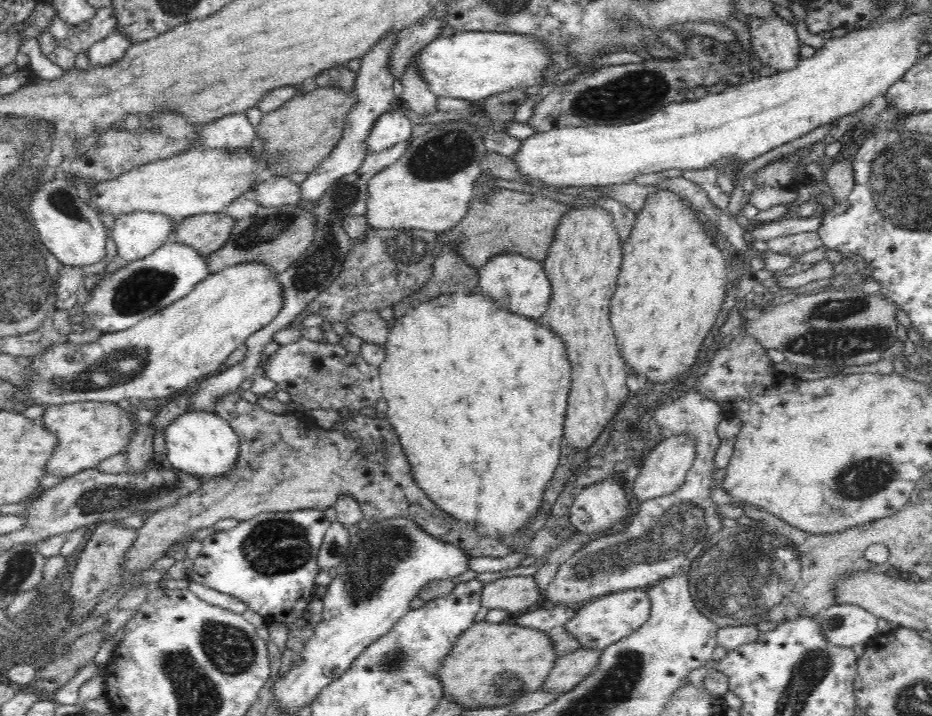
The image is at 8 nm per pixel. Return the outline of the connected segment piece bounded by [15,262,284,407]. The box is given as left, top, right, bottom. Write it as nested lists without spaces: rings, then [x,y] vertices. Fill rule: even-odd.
[[[244,262],[242,264],[236,264],[234,266],[223,268],[220,272],[210,275],[206,280],[202,280],[188,296],[184,296],[182,299],[176,299],[176,302],[169,304],[166,308],[156,311],[152,316],[140,320],[139,323],[133,324],[126,330],[102,333],[100,338],[96,342],[88,342],[84,344],[75,344],[71,341],[64,341],[54,343],[52,346],[46,347],[43,353],[39,355],[29,356],[27,359],[30,363],[31,371],[27,376],[27,383],[20,385],[18,393],[15,396],[17,402],[23,402],[25,406],[48,406],[54,404],[68,404],[72,402],[98,402],[98,403],[119,403],[124,400],[129,400],[137,403],[139,400],[157,399],[169,397],[172,394],[181,391],[182,389],[190,388],[198,384],[201,380],[204,380],[204,376],[212,374],[215,370],[224,369],[224,360],[238,348],[245,344],[248,336],[253,332],[259,331],[263,326],[266,326],[272,319],[277,317],[277,314],[281,311],[284,291],[282,291],[282,285],[278,283],[278,276],[274,275],[274,272],[270,270],[269,266],[260,264],[259,262]]]

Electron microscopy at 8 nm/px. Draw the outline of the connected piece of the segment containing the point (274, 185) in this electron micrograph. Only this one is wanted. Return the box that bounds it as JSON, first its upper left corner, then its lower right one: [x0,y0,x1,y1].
[246,176,302,208]

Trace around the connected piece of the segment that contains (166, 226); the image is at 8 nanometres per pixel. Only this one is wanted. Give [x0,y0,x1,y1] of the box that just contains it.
[111,212,176,261]

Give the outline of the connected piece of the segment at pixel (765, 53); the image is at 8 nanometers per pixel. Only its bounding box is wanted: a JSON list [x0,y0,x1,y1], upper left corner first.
[748,16,802,72]

